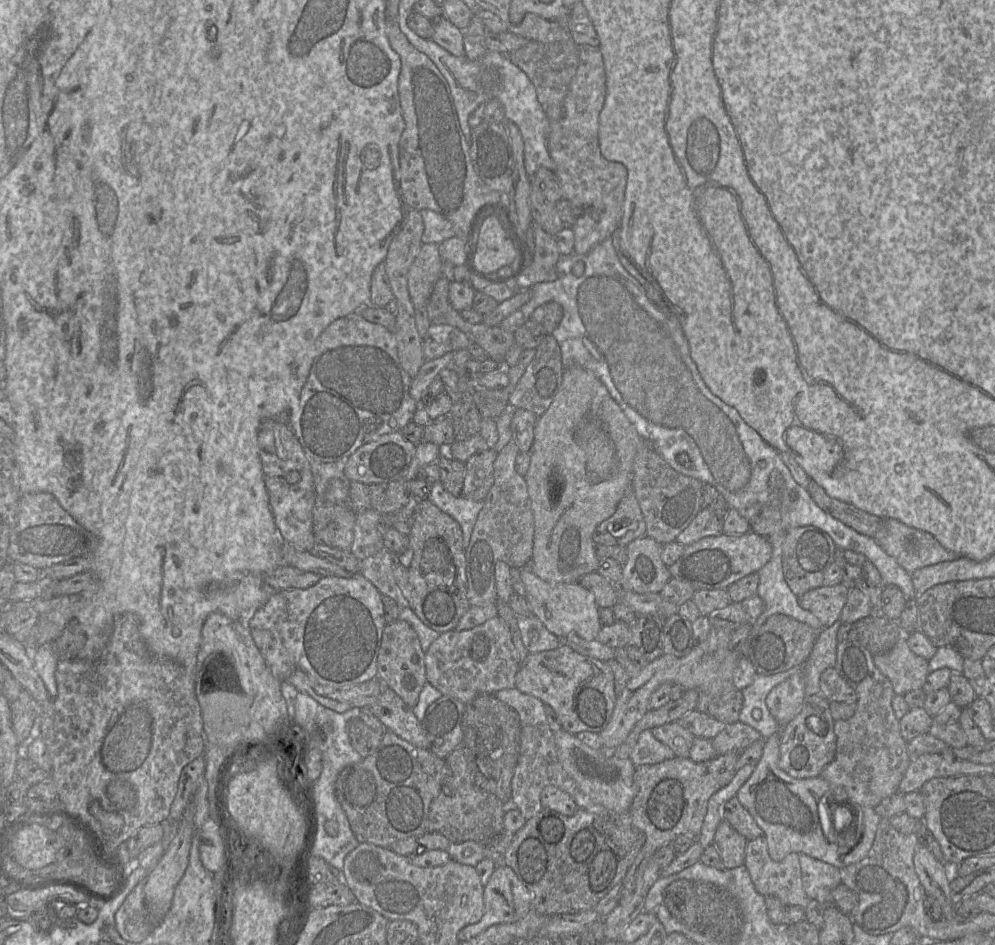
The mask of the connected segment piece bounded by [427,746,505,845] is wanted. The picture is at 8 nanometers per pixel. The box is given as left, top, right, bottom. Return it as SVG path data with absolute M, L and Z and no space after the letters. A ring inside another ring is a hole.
M462 746L455 748L445 759L449 776L444 781L439 795L432 801L427 819L427 832L442 834L451 843L474 841L486 844L503 833L503 803L493 794L481 791L471 780L469 764Z

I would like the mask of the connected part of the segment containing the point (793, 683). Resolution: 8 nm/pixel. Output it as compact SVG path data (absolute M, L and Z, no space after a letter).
M797 673L775 686L766 697L766 705L780 728L800 711L805 700L803 673Z

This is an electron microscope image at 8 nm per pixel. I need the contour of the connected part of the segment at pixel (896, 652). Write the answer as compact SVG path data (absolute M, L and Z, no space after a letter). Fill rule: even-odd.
M905 635L889 651L873 655L875 666L892 683L895 694L922 689L929 675L929 663L908 646Z

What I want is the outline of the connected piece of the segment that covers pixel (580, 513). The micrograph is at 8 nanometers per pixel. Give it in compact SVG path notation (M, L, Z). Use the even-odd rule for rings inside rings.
M579 366L566 368L563 372L560 389L553 402L549 408L537 418L534 429L534 441L529 451L531 455L530 465L524 476L534 517L533 550L529 566L536 576L549 583L574 583L578 582L583 575L596 571L599 558L596 554L593 534L596 527L601 522L615 513L619 501L632 490L633 460L635 455L642 449L653 449L653 447L638 434L634 425L629 421L621 407L612 398L606 386L597 376L593 372Z

